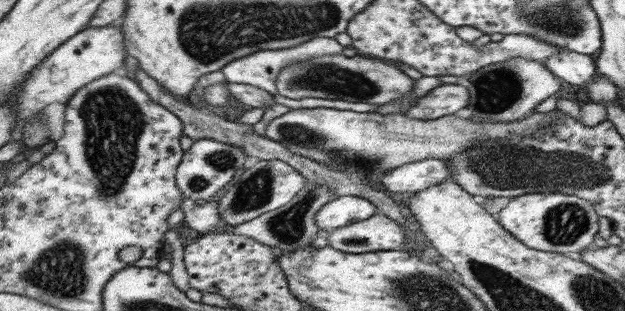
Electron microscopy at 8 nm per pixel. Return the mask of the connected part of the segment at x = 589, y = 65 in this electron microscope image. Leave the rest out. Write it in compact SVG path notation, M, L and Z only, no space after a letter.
M569 50L552 55L545 64L561 80L576 86L588 83L599 74L591 55Z

